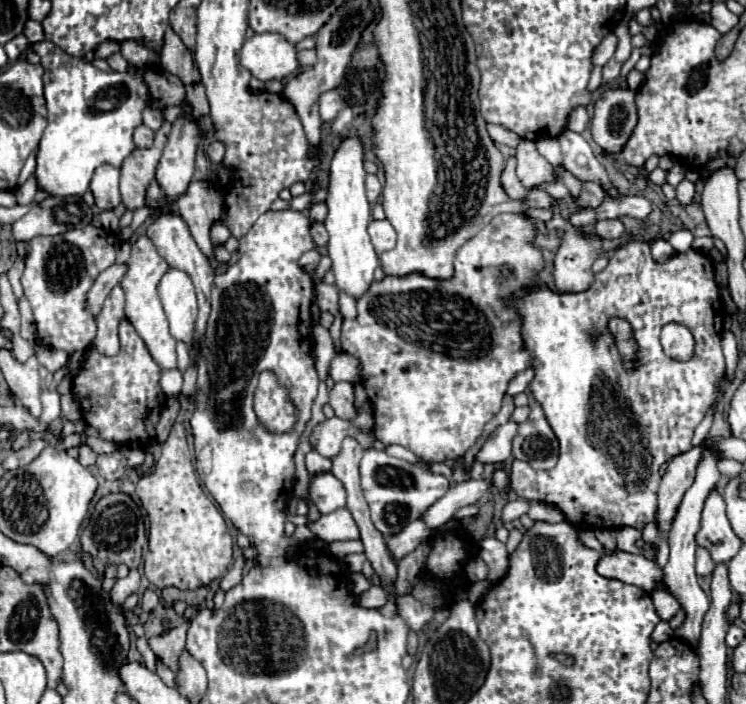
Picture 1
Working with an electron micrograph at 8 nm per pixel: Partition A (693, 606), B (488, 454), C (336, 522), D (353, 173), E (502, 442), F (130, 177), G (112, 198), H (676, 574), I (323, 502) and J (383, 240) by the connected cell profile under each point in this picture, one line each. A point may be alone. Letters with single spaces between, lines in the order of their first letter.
A H
B E
C
D
F
G
I
J

